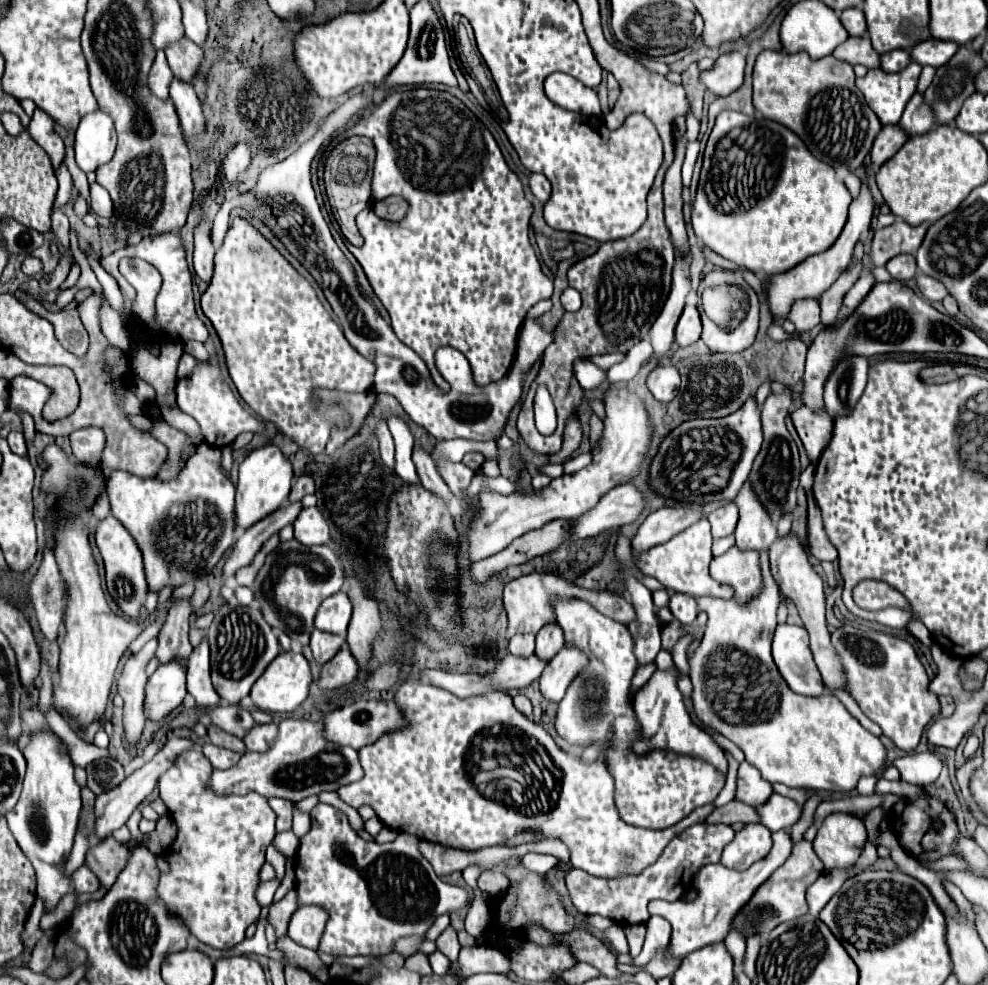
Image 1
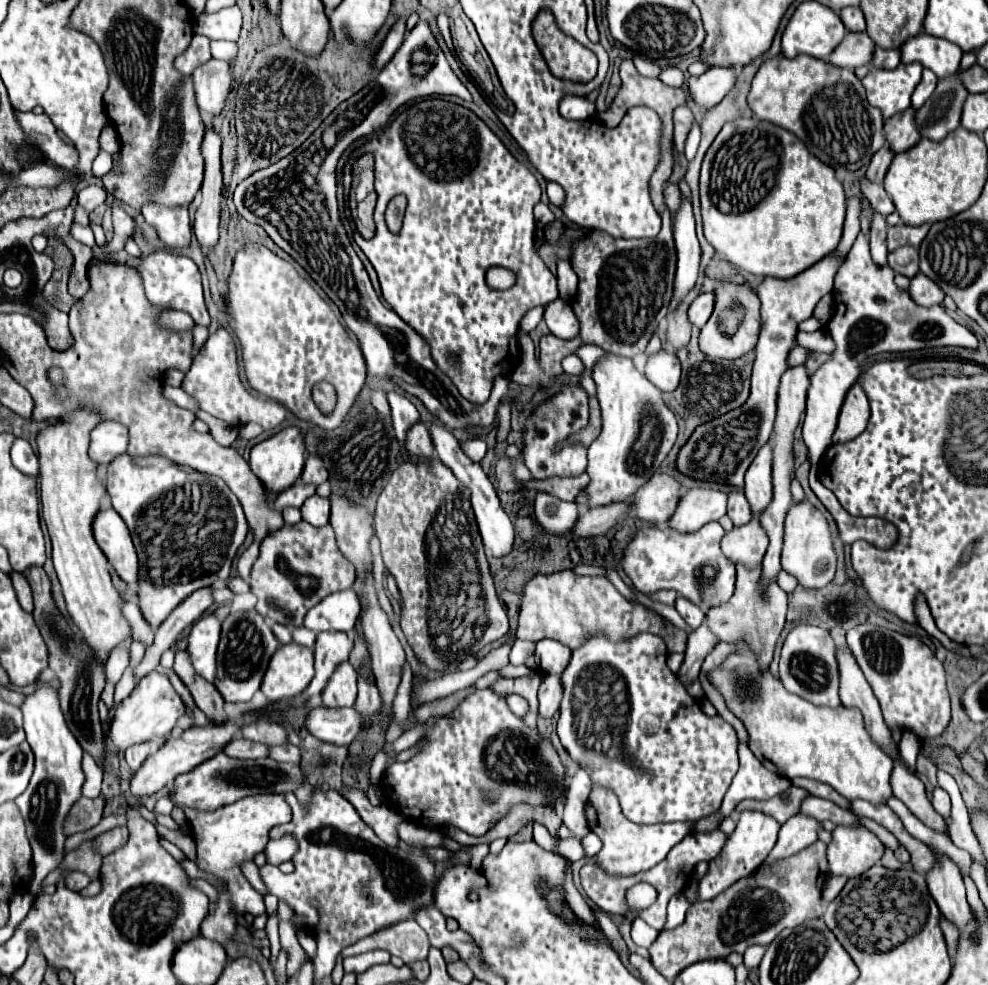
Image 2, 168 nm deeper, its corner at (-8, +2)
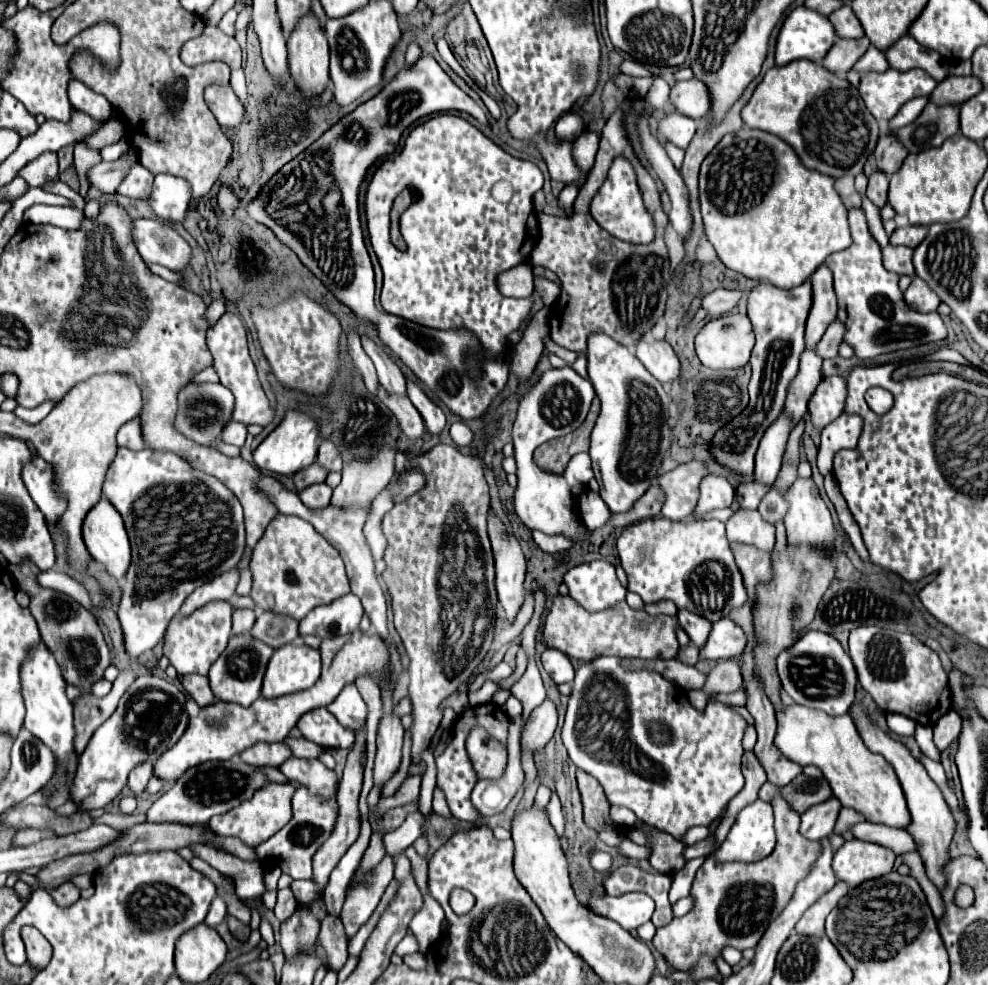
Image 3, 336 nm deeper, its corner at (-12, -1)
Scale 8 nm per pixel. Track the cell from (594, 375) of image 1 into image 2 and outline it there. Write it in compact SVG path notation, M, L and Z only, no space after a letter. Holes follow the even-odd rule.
M566 356L564 360L562 360L562 368L564 368L564 372L566 374L574 374L574 376L580 376L582 372L584 372L584 364L582 364L582 360L578 358L578 356Z

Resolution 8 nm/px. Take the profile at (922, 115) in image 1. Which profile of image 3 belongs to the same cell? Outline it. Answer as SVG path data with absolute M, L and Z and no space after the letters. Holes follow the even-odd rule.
M886 131L880 135L874 157L876 157L876 165L882 173L886 173L888 177L896 173L896 169L902 167L902 161L906 157L906 149L900 145L900 141L896 141L896 137Z

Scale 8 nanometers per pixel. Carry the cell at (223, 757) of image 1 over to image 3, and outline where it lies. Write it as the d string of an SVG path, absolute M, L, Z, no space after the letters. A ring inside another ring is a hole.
M256 743L254 747L246 749L240 753L240 759L250 765L270 765L270 767L280 767L288 757L292 757L292 751L286 743Z

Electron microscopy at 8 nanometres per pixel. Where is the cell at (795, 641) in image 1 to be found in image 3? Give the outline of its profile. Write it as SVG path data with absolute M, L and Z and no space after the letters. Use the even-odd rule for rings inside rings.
M808 631L806 635L802 635L796 645L780 653L778 673L784 691L798 705L804 705L808 709L818 709L828 715L844 715L854 701L856 671L850 655L842 649L840 641L834 635L816 631Z

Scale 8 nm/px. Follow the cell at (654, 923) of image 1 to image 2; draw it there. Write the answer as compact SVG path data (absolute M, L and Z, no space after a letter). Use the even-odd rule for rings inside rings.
M680 892L676 894L670 904L668 904L668 914L666 914L666 924L662 930L672 930L672 928L678 928L680 922L684 922L686 918L686 910L690 908L690 902L686 900L686 896Z

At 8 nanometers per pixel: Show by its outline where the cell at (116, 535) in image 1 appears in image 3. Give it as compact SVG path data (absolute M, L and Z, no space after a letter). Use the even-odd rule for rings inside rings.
M106 497L84 517L82 539L94 561L102 563L116 579L124 579L130 561L130 541L120 513Z

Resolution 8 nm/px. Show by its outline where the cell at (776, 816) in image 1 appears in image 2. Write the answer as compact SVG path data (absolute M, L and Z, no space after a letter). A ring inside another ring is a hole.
M808 796L802 800L800 804L800 810L798 814L804 814L804 816L810 816L818 822L822 820L832 820L834 824L858 824L856 816L850 814L848 810L842 810L838 808L834 802L830 800L824 800L824 798L816 798L816 796Z

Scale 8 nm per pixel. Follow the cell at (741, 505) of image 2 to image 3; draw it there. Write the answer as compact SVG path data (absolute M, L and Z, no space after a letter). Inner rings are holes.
M748 481L748 483L740 483L738 485L738 501L740 507L744 509L758 509L762 497L770 491L770 485L762 485L756 481Z

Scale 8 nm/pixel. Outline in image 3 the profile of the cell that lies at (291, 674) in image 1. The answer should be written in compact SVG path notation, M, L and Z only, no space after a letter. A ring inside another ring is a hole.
M288 643L276 649L264 675L262 697L272 699L312 687L320 677L320 667L320 651L304 643Z

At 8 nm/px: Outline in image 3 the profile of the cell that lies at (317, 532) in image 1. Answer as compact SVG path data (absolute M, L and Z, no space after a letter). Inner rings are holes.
M318 483L318 485L308 485L304 487L300 493L300 499L304 505L308 505L310 509L318 509L330 503L332 497L332 487L328 487L326 483Z

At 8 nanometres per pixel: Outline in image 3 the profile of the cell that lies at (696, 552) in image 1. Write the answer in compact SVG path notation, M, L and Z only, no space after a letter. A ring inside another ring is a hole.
M666 517L644 519L622 531L618 553L628 577L628 591L638 593L644 603L670 599L678 609L688 609L714 623L728 617L732 609L742 607L748 599L722 521L700 519L674 523Z

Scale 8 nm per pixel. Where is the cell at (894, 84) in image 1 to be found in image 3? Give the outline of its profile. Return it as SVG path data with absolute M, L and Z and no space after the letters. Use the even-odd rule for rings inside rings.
M888 69L884 73L864 73L860 77L860 97L866 109L876 117L876 121L890 121L900 107L922 95L930 95L938 83L922 69L896 71Z

